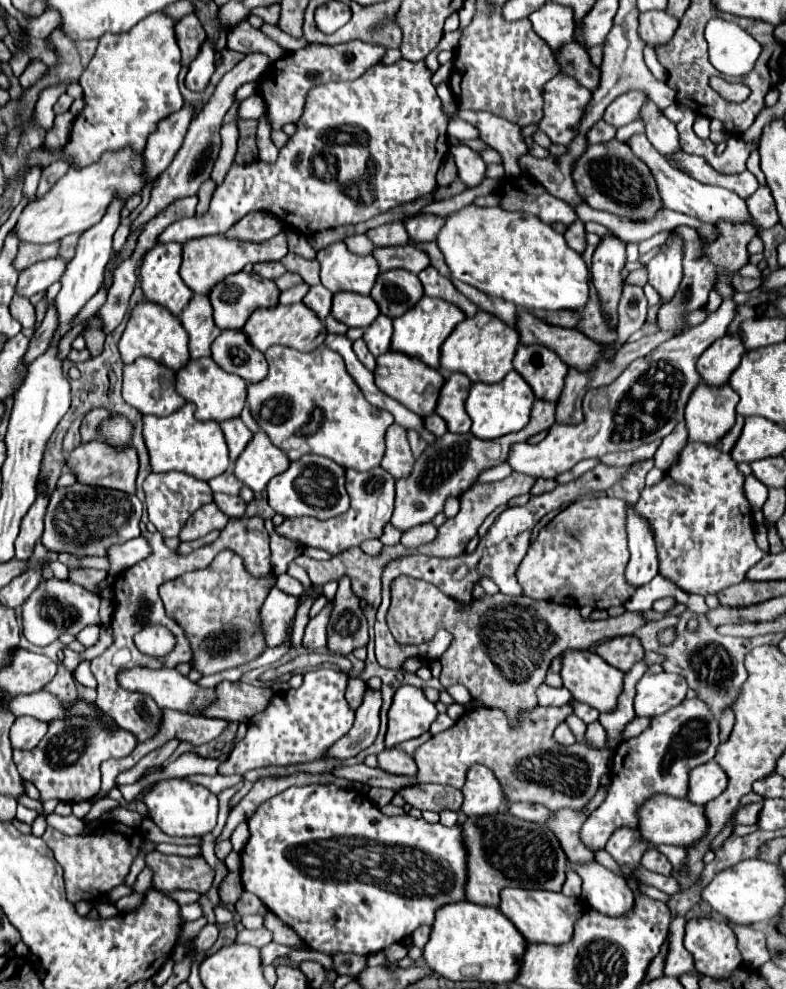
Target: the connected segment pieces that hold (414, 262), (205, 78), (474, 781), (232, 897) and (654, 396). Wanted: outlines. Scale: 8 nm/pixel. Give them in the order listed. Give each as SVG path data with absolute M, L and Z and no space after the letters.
M413 245L377 247L371 255L379 263L379 273L385 273L391 269L405 269L417 275L429 265L429 257L423 251L417 251Z
M207 39L201 53L199 53L199 57L189 67L189 73L185 77L185 85L191 91L197 91L197 93L205 91L207 85L209 85L209 79L211 79L211 75L215 71L213 63L215 63L215 55L213 55L213 47L211 47L211 43Z
M473 765L467 773L467 781L463 787L463 803L461 813L467 817L493 815L501 809L509 809L509 799L503 793L499 779L485 765Z
M227 873L227 877L219 885L221 903L231 905L241 897L241 893L243 893L243 887L241 887L241 881L239 881L239 873Z
M729 271L719 273L715 291L723 297L720 307L714 311L716 313L709 313L709 317L701 325L689 327L681 335L671 337L669 341L655 347L649 355L635 359L611 385L589 389L583 399L583 423L555 423L541 443L511 445L505 459L507 465L511 465L513 471L529 475L533 479L555 479L583 459L637 449L645 443L667 437L675 429L675 425L683 421L683 409L695 387L701 383L695 371L697 359L709 345L713 345L727 333L731 321L737 315L735 310L738 305L732 300L735 287L731 285Z

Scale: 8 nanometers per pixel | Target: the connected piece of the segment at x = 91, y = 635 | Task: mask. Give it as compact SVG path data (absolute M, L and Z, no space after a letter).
M87 625L87 627L77 635L77 639L79 639L85 647L91 647L91 645L97 641L97 637L99 637L99 625Z

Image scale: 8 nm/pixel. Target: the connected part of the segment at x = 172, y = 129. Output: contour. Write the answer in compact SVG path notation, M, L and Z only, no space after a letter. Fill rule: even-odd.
M183 107L181 111L163 119L157 131L147 139L147 147L143 151L145 157L143 173L147 183L153 181L157 175L161 175L165 167L169 167L175 153L181 149L189 123L191 123L191 107Z

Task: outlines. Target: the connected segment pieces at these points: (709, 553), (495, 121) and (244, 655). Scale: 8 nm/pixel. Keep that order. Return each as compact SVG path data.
M687 443L677 465L665 473L659 485L645 487L641 499L635 503L637 511L645 515L653 527L657 539L659 573L675 581L683 591L699 595L719 593L725 587L741 583L747 571L767 555L755 543L753 513L743 495L743 479L745 477L737 471L737 463L731 459L731 455L721 453L717 447L705 447L703 443Z
M457 111L459 119L465 119L479 129L479 137L501 153L505 177L515 179L521 175L521 169L517 165L517 159L521 153L527 151L527 145L521 137L521 129L507 119L501 119L497 115L489 115L485 111Z
M221 551L209 567L185 573L159 587L167 615L185 631L191 643L191 667L203 675L215 675L257 659L265 649L261 629L261 605L275 585L275 575L255 577L233 551Z

